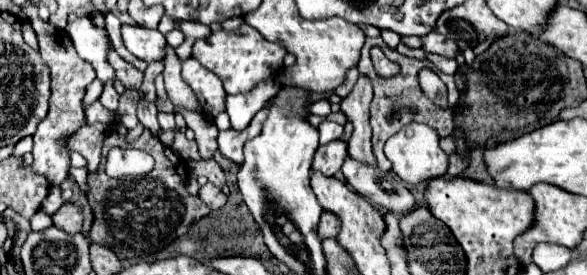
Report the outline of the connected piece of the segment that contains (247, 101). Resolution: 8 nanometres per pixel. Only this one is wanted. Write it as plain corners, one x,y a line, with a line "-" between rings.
270,78
264,84
260,84
256,90
250,90
248,94
240,96
226,96
226,112
232,120
232,126
236,130
244,130
254,114
266,104
268,98
272,98
278,92
278,78

